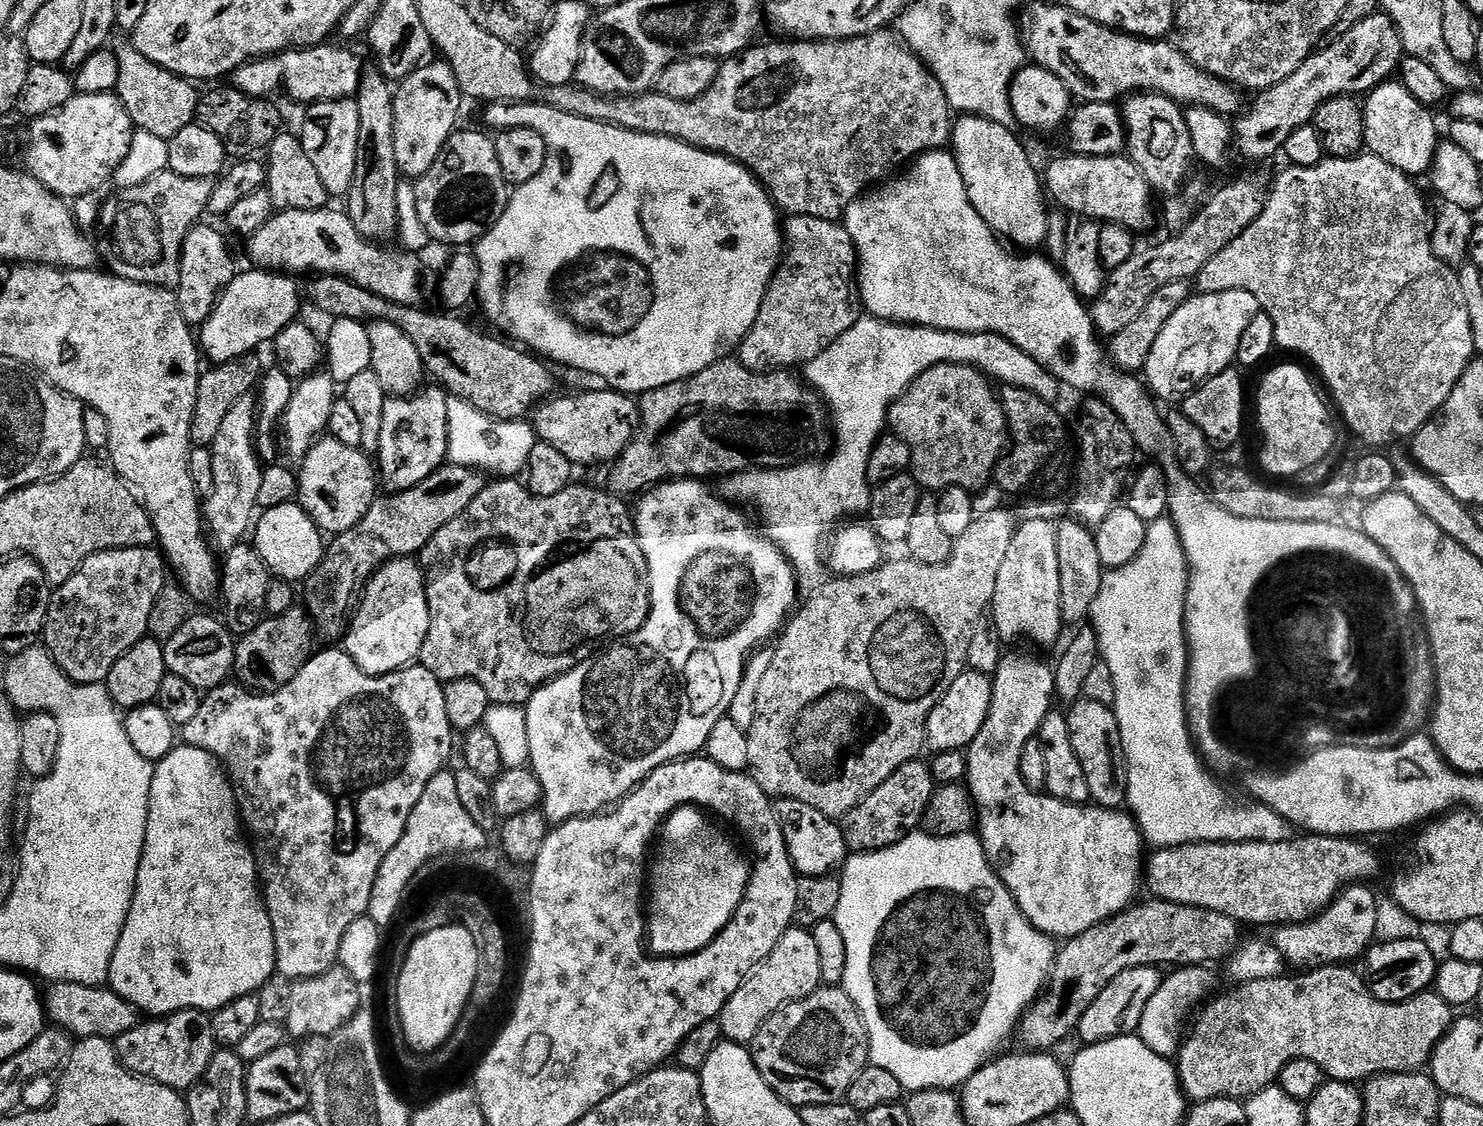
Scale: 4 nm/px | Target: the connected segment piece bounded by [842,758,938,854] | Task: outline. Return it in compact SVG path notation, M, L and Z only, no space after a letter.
M917 758L906 762L874 794L870 794L854 810L842 817L844 837L849 853L881 852L883 848L902 842L923 825L924 815L930 806L930 798L938 787L932 776L932 769L923 759Z

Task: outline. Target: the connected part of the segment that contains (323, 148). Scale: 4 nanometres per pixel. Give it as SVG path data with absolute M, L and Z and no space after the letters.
M355 99L321 100L309 107L298 135L311 164L317 168L329 197L347 197L358 163L358 106Z

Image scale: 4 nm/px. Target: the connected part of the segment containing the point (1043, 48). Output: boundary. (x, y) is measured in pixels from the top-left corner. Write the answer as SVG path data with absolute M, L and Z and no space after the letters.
M1055 2L1031 4L1023 9L1018 20L1024 51L1035 67L1050 70L1050 74L1062 78L1062 82L1077 101L1086 104L1110 104L1129 94L1154 92L1175 100L1181 106L1210 108L1216 115L1225 118L1235 117L1241 111L1241 93L1227 80L1219 80L1209 72L1201 72L1198 66L1194 66L1194 62L1190 62L1190 58L1186 58L1176 49L1175 43L1167 39L1142 40L1139 36L1129 36L1126 32L1103 28L1098 22L1074 10L1058 6Z

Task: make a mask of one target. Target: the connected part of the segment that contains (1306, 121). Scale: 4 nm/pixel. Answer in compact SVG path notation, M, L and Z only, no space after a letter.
M1380 10L1335 38L1333 44L1317 47L1290 78L1255 93L1256 101L1235 117L1235 151L1237 148L1248 160L1270 159L1283 149L1294 130L1307 128L1315 121L1318 106L1334 96L1363 97L1385 83L1391 77L1388 75L1399 69L1405 55L1394 22Z

